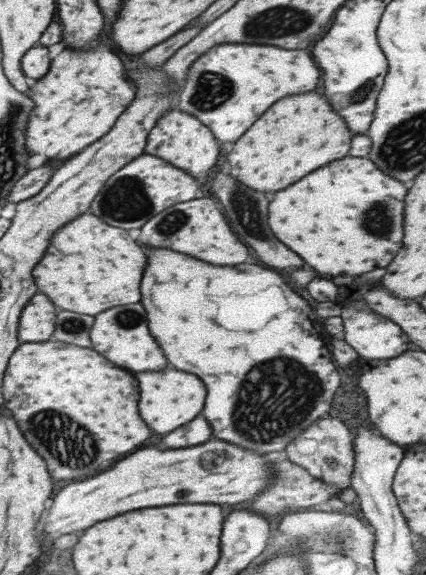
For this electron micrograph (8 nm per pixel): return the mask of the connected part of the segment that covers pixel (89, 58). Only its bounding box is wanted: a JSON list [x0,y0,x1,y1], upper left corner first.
[25,44,135,161]

